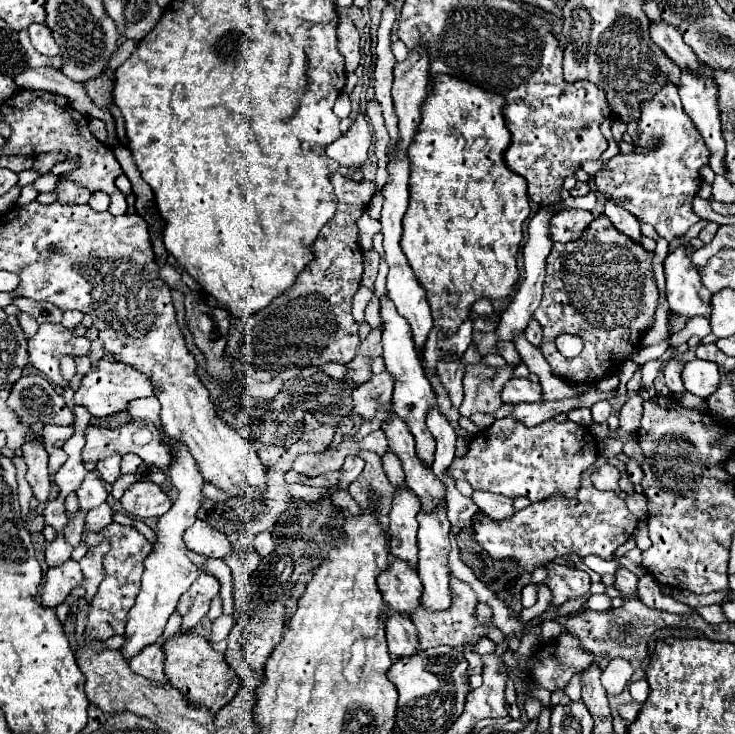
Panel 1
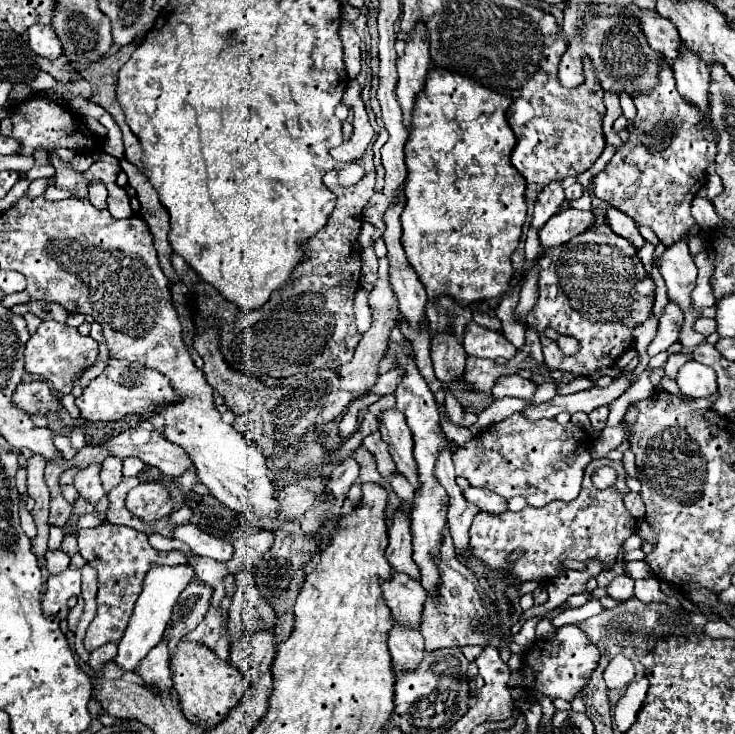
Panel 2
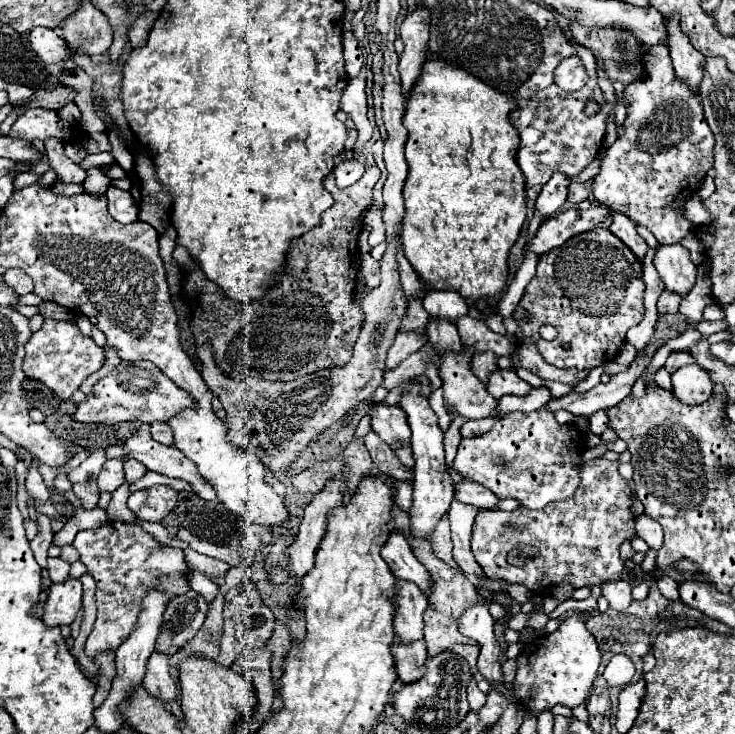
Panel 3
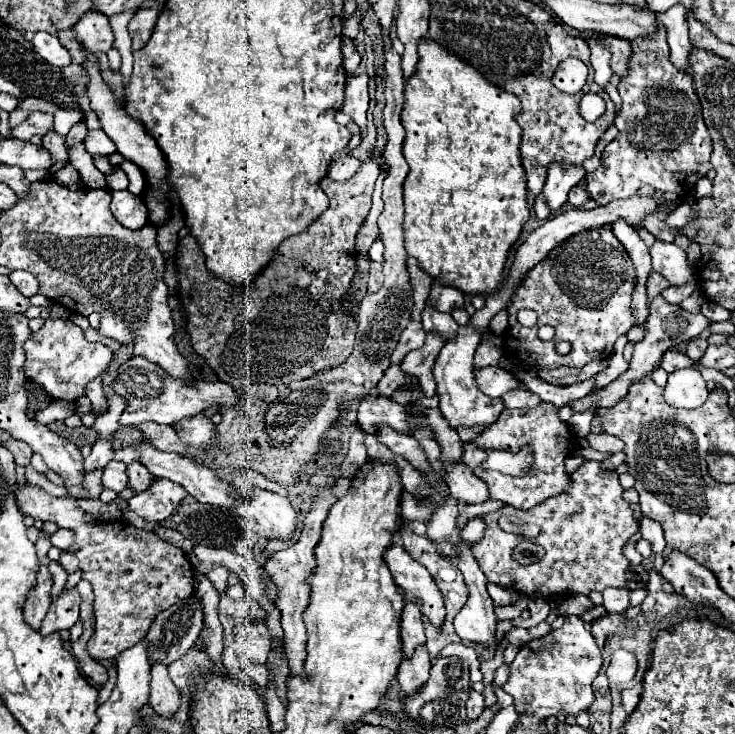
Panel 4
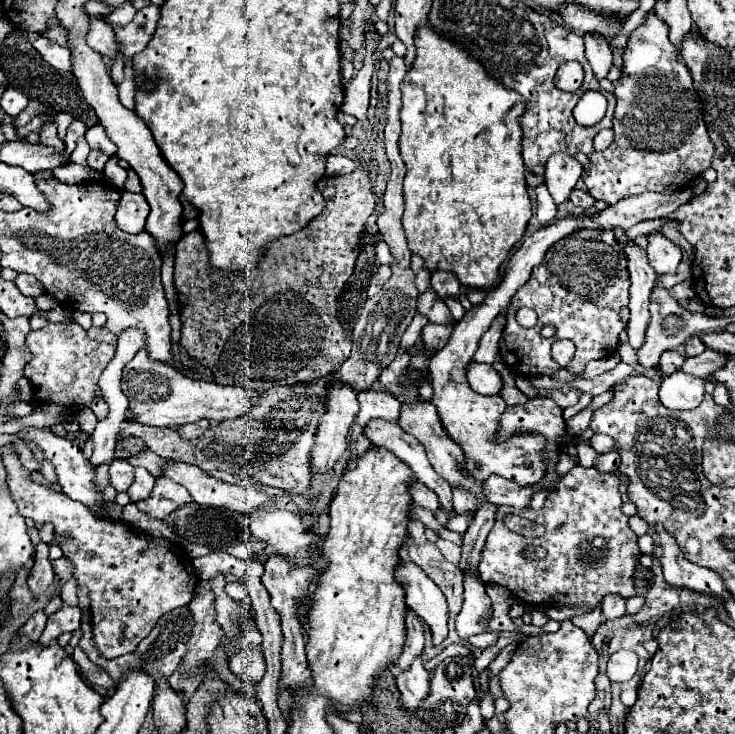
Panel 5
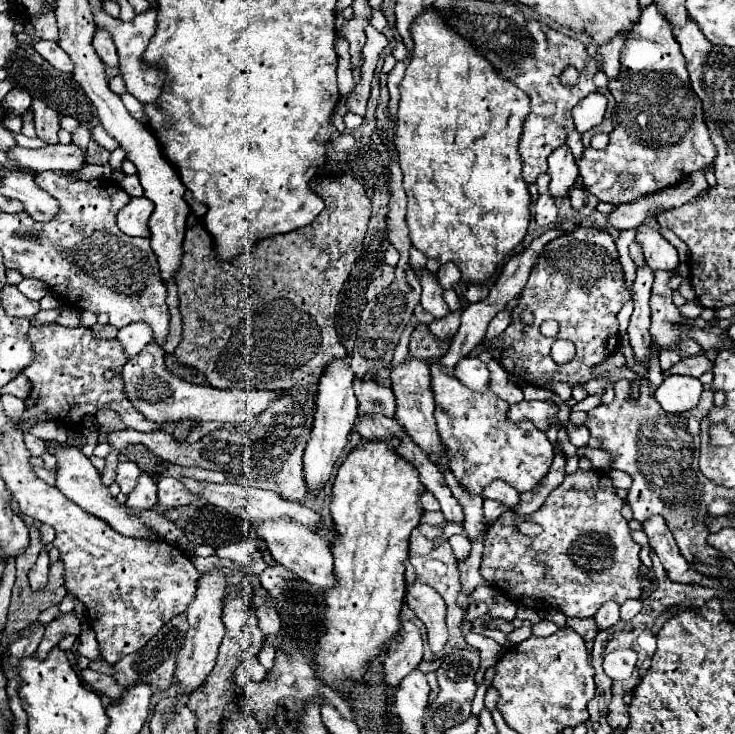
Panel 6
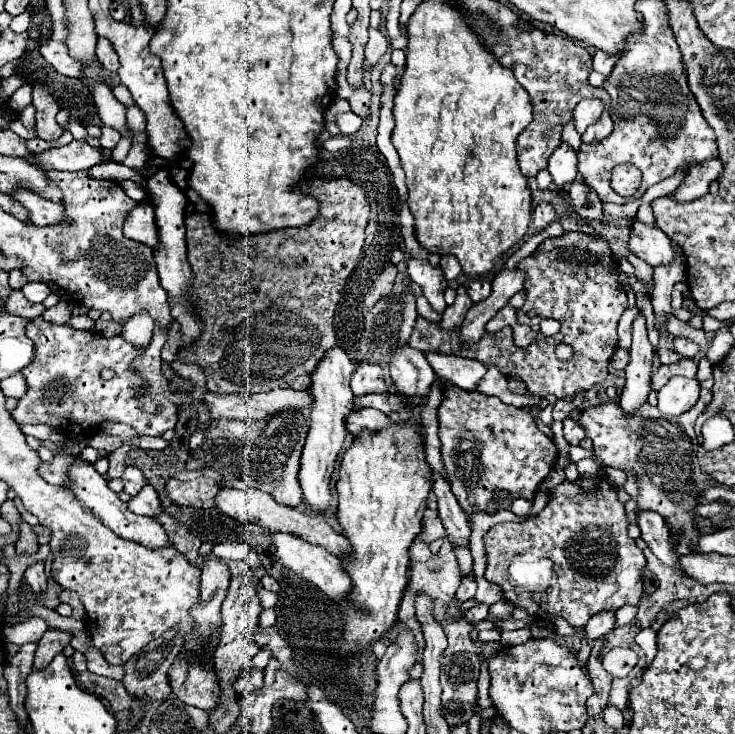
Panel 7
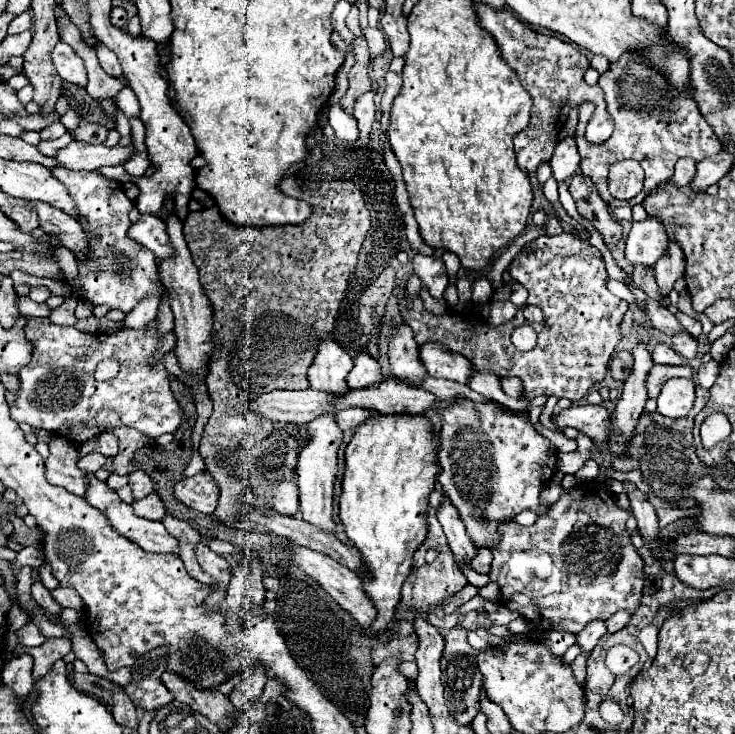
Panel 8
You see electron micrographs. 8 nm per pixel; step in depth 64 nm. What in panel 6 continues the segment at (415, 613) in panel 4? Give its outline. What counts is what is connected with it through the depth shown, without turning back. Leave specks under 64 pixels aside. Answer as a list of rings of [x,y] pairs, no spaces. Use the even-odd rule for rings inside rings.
[[[404,622],[402,624],[402,634],[398,638],[398,644],[394,648],[394,654],[388,654],[384,660],[384,680],[388,684],[388,694],[392,696],[398,682],[412,672],[422,660],[424,646],[422,646],[422,636],[420,630],[414,622]]]

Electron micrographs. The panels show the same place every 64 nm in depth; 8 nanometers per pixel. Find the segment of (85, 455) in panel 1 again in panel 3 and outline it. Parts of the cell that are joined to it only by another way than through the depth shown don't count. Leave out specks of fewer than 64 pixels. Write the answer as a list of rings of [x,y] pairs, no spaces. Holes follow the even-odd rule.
[[[142,424],[142,428],[138,428],[130,438],[126,438],[122,446],[128,450],[128,458],[140,460],[148,470],[170,478],[182,478],[192,484],[194,492],[200,498],[216,502],[216,494],[212,492],[212,488],[208,488],[208,484],[204,484],[204,478],[198,474],[196,464],[186,458],[184,452],[180,452],[178,448],[156,442],[150,434],[148,424]]]

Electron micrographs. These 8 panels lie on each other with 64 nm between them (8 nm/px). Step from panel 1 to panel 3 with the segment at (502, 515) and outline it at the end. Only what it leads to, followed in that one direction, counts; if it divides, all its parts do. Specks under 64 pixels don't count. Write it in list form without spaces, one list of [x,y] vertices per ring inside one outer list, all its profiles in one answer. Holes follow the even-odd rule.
[[[462,480],[460,484],[454,486],[456,488],[456,498],[464,504],[472,504],[476,508],[484,508],[484,510],[494,510],[500,502],[500,498],[490,492],[488,488],[476,484],[476,482],[470,482],[470,480]]]

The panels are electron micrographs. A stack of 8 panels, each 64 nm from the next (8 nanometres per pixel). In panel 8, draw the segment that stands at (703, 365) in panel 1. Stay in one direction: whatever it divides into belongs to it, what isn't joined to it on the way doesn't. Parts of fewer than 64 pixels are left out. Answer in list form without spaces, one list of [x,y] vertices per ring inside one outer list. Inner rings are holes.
[[[674,378],[662,386],[658,396],[658,412],[666,418],[682,418],[694,406],[696,384],[688,378]]]

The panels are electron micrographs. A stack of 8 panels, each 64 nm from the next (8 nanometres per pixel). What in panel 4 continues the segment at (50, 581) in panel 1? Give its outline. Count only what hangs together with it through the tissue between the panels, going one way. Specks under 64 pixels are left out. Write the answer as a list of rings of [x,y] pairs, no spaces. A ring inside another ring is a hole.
[[[64,588],[60,592],[60,596],[52,600],[40,632],[52,634],[52,632],[58,632],[58,630],[64,630],[64,628],[72,628],[74,622],[78,620],[80,602],[82,602],[82,598],[80,598],[76,588]]]

